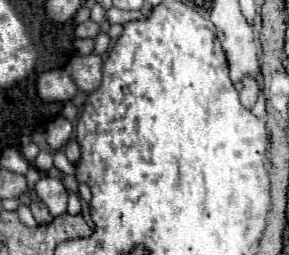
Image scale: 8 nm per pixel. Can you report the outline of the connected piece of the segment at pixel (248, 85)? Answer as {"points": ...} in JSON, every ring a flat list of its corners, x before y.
{"points":[[243,79,243,91,241,91,243,107,251,109,257,101,257,93,259,93,259,83,255,79]]}

